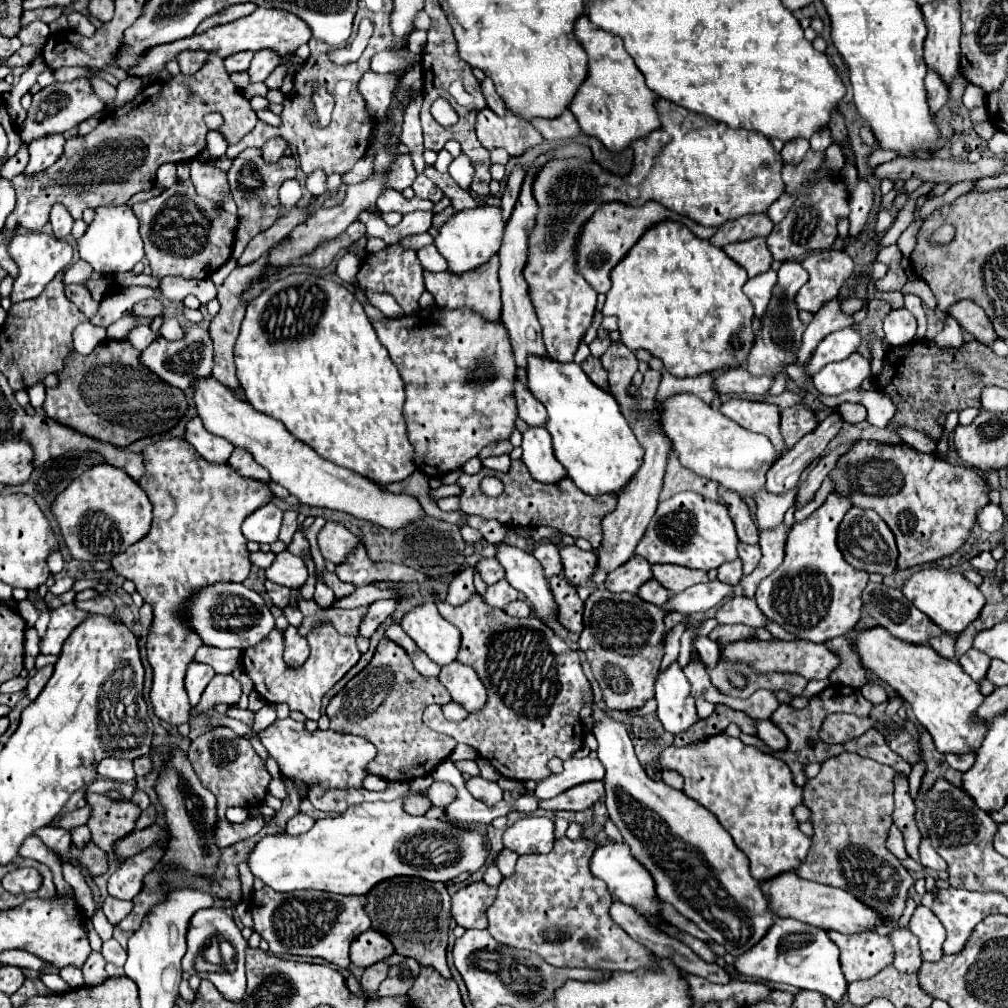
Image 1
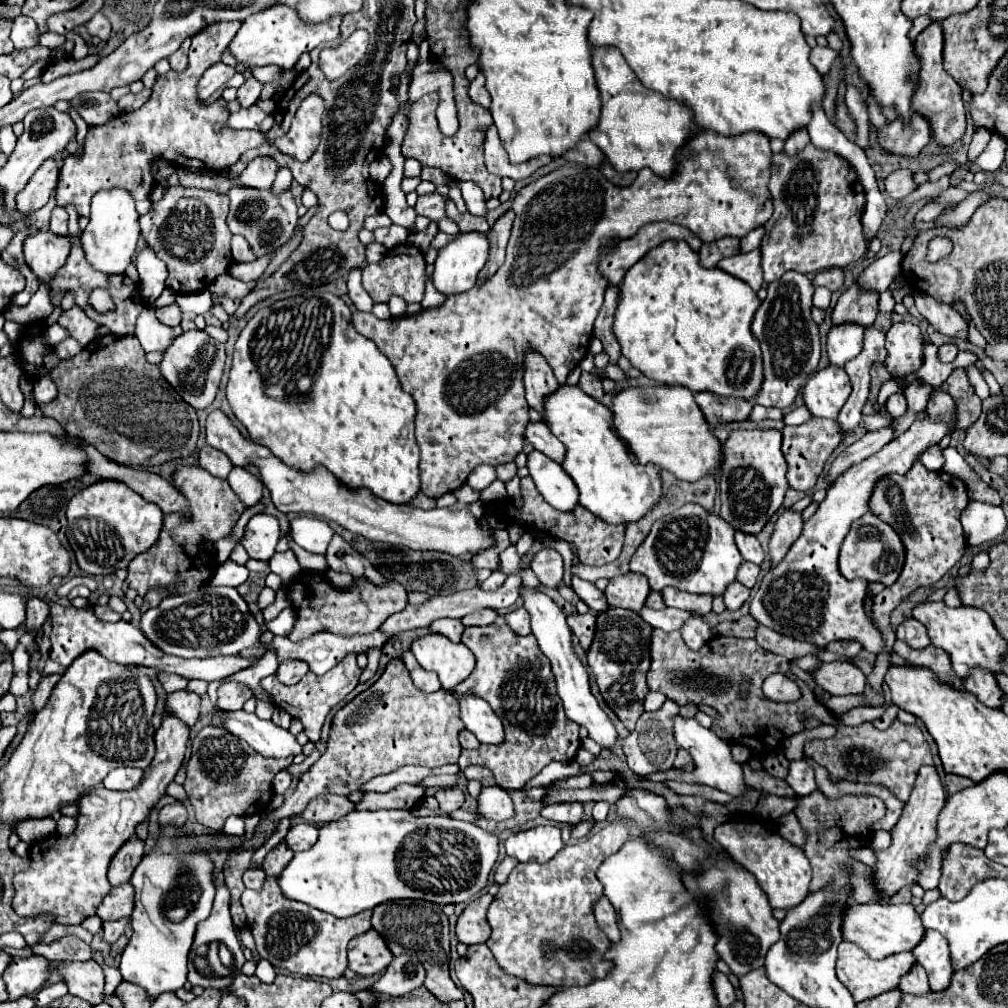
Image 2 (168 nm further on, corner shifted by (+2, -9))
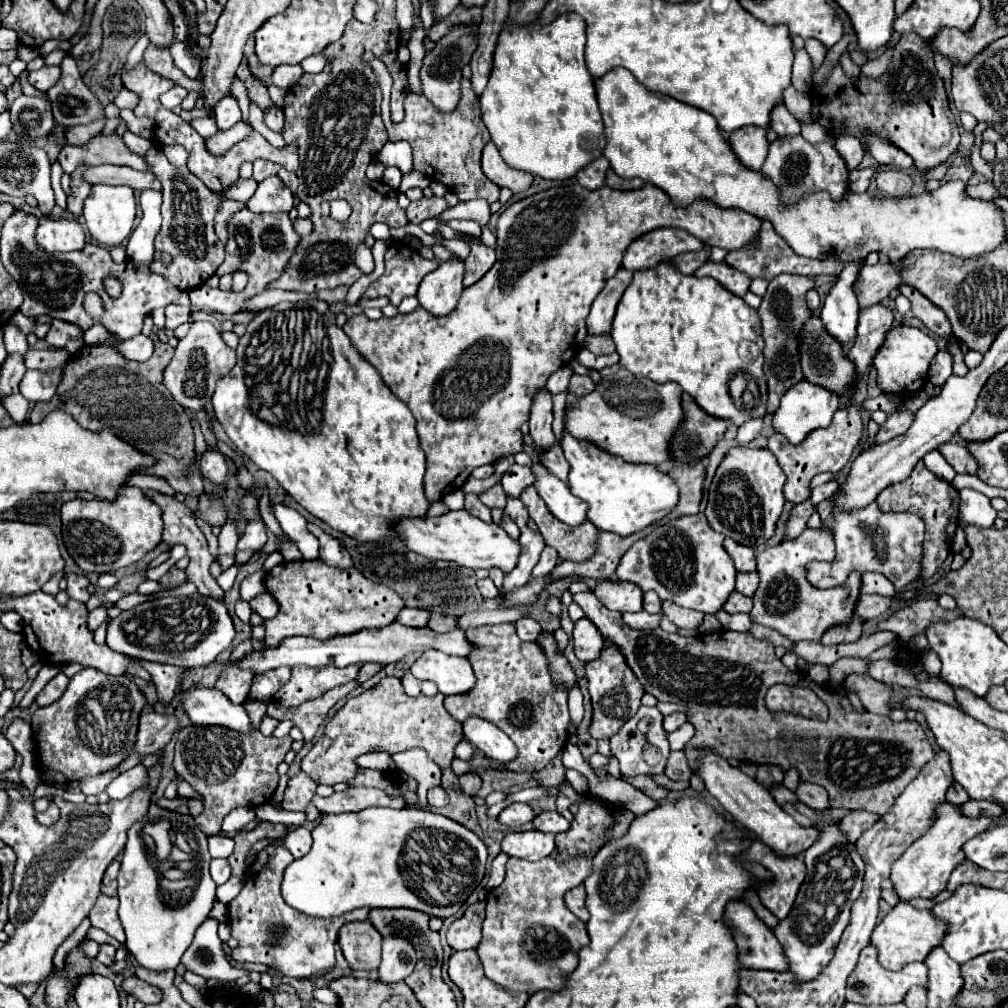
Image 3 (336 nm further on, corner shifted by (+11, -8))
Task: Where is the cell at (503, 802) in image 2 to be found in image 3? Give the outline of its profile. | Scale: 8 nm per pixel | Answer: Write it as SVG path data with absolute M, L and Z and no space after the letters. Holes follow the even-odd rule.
M512 804L498 816L498 820L506 826L522 826L526 822L532 822L534 818L536 810L530 804Z

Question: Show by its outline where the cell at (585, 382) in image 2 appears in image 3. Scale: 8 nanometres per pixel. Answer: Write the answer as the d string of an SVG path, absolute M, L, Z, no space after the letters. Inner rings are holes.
M574 374L570 378L570 386L568 386L568 392L574 394L574 396L584 396L588 394L590 390L594 390L594 382L588 378L588 376L578 376Z

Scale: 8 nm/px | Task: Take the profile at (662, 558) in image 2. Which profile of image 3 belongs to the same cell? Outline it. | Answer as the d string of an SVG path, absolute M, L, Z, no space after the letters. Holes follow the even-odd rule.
M704 514L656 524L646 538L638 540L622 556L616 578L634 582L644 592L654 590L660 600L670 600L682 608L716 614L718 610L722 610L736 584L734 564L730 562L730 556L726 554L722 542L724 536L710 528Z

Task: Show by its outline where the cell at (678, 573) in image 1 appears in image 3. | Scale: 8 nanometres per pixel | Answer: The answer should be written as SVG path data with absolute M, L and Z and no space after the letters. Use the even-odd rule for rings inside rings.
M662 602L662 612L678 626L678 628L692 628L696 630L702 624L704 614L694 612L694 610L686 610L682 606L674 606L672 602Z

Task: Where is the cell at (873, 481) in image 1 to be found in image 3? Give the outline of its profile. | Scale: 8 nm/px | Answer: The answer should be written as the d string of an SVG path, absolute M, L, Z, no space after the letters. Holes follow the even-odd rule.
M920 460L912 474L898 484L892 484L884 488L878 498L878 506L882 510L898 510L898 512L912 512L918 514L926 522L926 540L924 540L924 560L922 560L922 578L930 578L938 566L946 560L950 554L950 544L954 538L954 530L958 528L958 492L948 484L946 480L938 478L934 472L930 472L924 462Z

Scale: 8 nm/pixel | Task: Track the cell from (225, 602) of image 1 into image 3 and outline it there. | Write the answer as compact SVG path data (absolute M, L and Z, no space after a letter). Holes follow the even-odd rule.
M200 594L184 598L164 596L152 602L144 602L112 618L108 622L106 644L114 652L132 660L150 660L182 668L202 668L214 662L216 656L230 646L234 634L234 624L224 602L202 598ZM154 616L160 616L160 620L154 622Z

